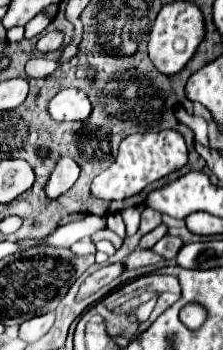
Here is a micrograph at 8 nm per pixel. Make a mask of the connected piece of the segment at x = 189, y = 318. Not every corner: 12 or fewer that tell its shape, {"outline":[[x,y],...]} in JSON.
{"outline":[[197,303],[181,309],[179,317],[187,328],[199,330],[207,311]]}

